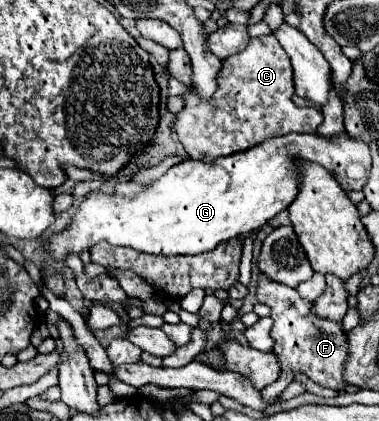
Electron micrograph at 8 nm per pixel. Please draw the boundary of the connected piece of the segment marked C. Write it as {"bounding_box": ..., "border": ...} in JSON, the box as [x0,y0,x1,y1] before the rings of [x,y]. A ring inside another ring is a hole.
{"bounding_box":[174,35,322,161],"border":[[[272,35],[254,37],[250,39],[248,47],[228,59],[222,61],[222,69],[218,71],[218,89],[212,99],[184,99],[184,109],[176,113],[174,119],[174,131],[178,133],[180,143],[184,145],[190,159],[200,161],[214,161],[218,157],[226,157],[238,151],[246,151],[254,145],[260,145],[262,141],[278,135],[286,135],[290,131],[294,133],[316,133],[318,125],[322,123],[322,113],[314,107],[296,107],[292,101],[294,95],[294,81],[292,81],[292,67],[288,61],[288,55],[284,49],[280,49],[280,43]]]}

